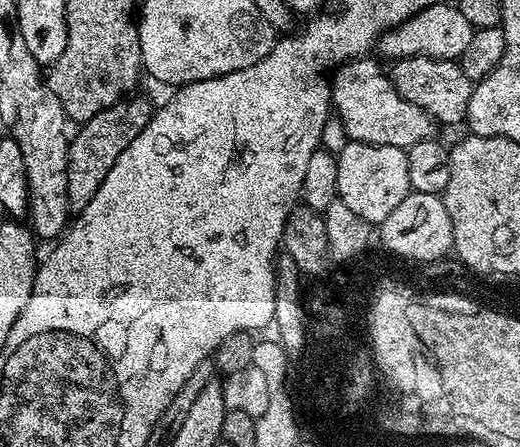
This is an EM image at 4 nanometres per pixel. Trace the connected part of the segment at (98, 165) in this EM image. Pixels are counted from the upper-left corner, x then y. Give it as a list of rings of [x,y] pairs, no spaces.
[[[136,95],[121,99],[114,107],[103,113],[95,113],[95,117],[80,124],[81,132],[68,140],[66,195],[74,212],[80,213],[87,205],[87,201],[91,201],[95,193],[99,193],[99,185],[107,181],[111,165],[119,161],[119,153],[123,153],[123,149],[127,149],[127,145],[131,145],[131,141],[135,141],[135,137],[139,137],[139,133],[143,133],[143,129],[148,125],[149,116],[155,110],[154,104],[151,105],[143,96]]]

